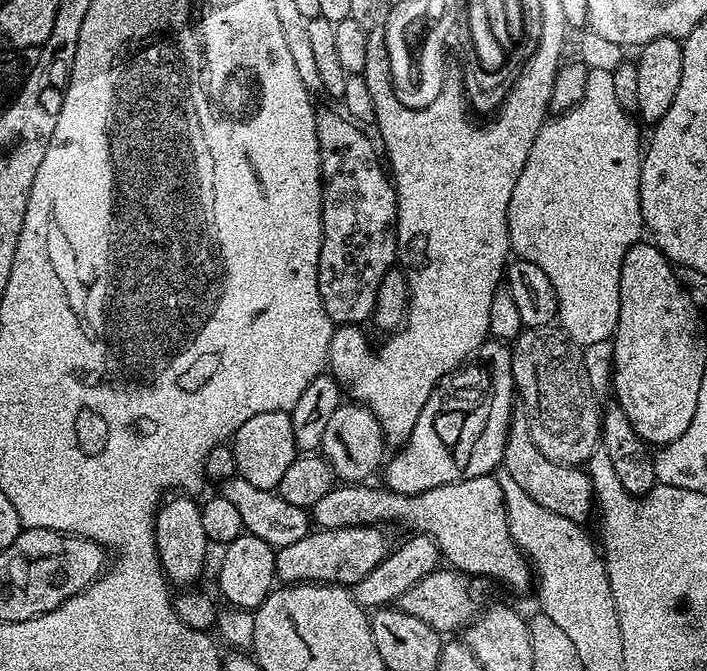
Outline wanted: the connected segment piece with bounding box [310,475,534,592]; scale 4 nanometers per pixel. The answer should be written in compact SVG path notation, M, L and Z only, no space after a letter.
M495 475L466 478L462 482L450 482L446 486L434 486L434 490L426 490L422 494L407 496L392 492L389 488L364 488L363 483L352 482L347 486L337 486L330 490L310 510L310 520L317 529L349 528L359 524L369 526L385 526L384 524L401 524L412 534L428 536L438 546L441 557L457 572L465 572L467 576L497 580L505 584L512 592L524 592L533 587L534 573L527 556L510 538L510 526L506 526L506 502L502 494L502 486L498 486Z

